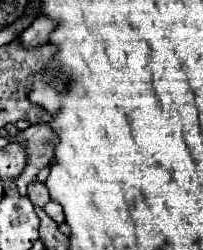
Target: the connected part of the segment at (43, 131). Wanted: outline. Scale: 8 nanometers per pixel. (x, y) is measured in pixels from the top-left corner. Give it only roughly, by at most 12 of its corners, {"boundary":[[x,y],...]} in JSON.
{"boundary":[[48,123],[30,125],[18,137],[26,139],[28,167],[16,181],[19,193],[48,165],[58,137]]}

